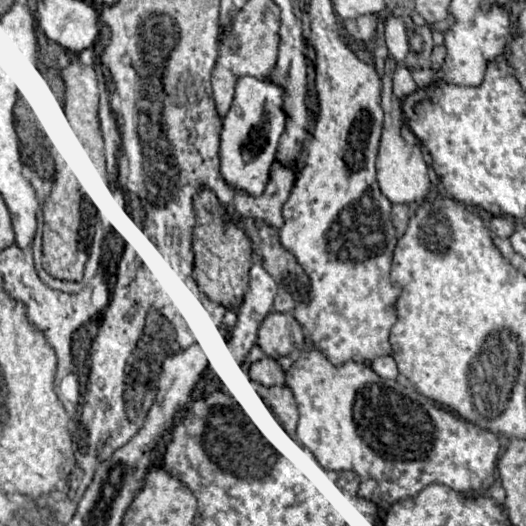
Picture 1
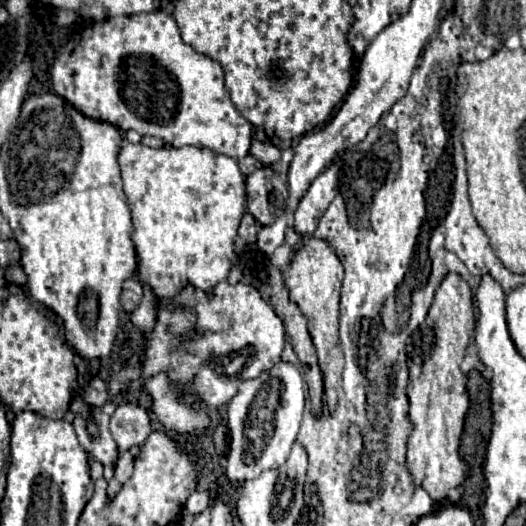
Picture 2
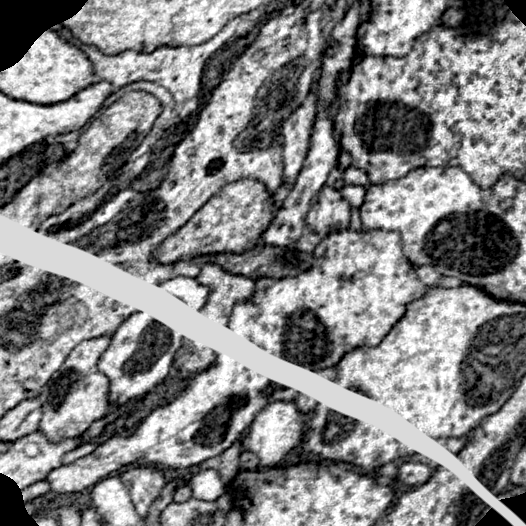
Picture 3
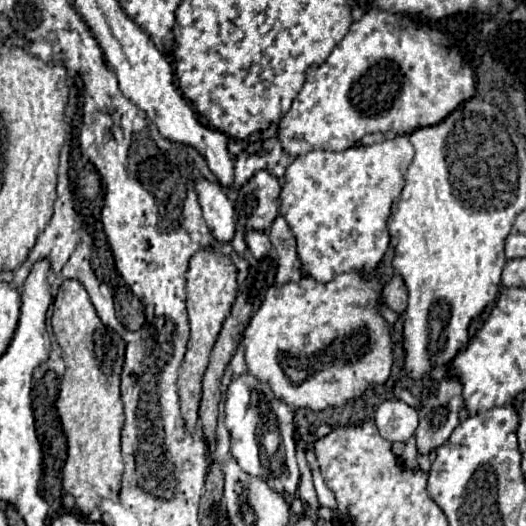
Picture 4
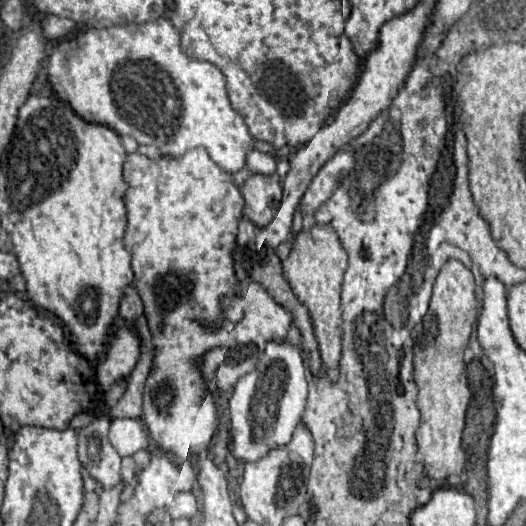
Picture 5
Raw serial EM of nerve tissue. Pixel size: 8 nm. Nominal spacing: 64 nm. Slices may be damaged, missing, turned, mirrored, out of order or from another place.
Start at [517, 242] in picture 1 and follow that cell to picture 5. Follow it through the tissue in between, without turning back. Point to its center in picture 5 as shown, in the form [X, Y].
[7, 267]

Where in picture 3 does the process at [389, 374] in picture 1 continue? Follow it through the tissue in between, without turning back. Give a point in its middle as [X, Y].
[428, 276]

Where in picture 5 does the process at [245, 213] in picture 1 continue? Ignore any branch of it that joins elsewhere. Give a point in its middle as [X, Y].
[233, 353]

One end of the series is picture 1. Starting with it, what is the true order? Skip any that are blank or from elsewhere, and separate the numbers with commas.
1, 3, 5, 2, 4

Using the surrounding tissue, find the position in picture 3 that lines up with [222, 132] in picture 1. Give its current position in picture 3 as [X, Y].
[129, 319]

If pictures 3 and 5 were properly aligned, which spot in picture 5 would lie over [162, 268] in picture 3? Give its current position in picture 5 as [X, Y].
[317, 351]

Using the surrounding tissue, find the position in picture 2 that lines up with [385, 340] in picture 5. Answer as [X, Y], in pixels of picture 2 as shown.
[383, 348]

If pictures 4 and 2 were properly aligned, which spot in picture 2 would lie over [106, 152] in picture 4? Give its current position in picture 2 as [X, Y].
[419, 152]

